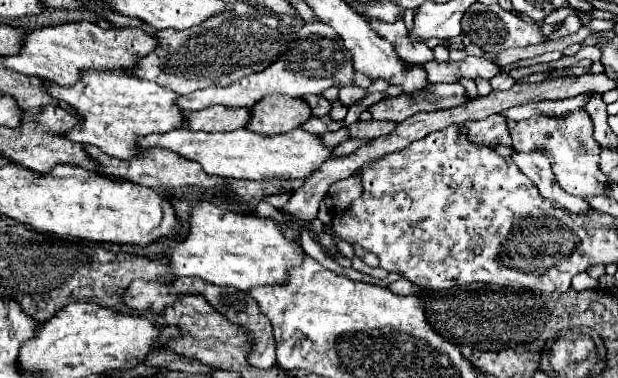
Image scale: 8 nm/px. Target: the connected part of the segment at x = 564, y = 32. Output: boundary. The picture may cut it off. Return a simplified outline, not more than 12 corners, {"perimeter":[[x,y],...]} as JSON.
{"perimeter":[[568,16],[562,28],[546,36],[555,40],[576,32],[582,24],[580,18]]}

